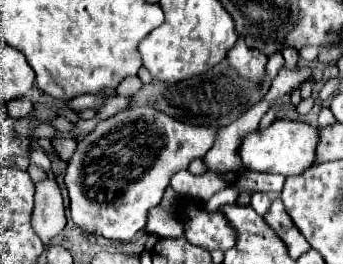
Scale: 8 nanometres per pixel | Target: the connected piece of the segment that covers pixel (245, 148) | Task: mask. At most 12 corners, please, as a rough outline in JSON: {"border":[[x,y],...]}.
{"border":[[277,119],[239,147],[247,171],[301,175],[319,129]]}

